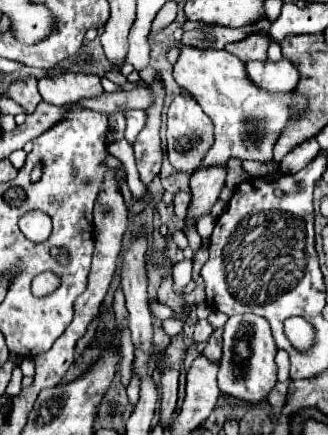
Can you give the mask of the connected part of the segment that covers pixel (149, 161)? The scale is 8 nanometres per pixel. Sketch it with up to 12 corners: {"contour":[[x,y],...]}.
{"contour":[[163,81],[147,83],[153,103],[133,145],[139,179],[149,185],[161,171]]}

